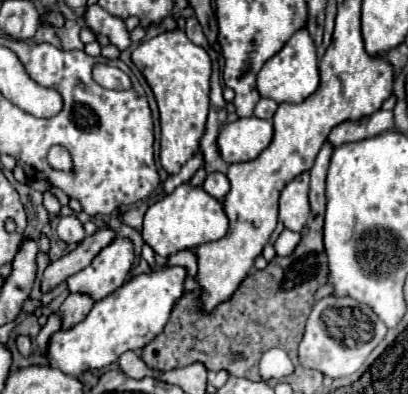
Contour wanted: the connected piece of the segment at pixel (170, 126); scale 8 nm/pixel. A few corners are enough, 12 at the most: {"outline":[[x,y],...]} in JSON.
{"outline":[[185,32],[141,42],[133,64],[161,112],[161,166],[199,150],[209,54]]}

